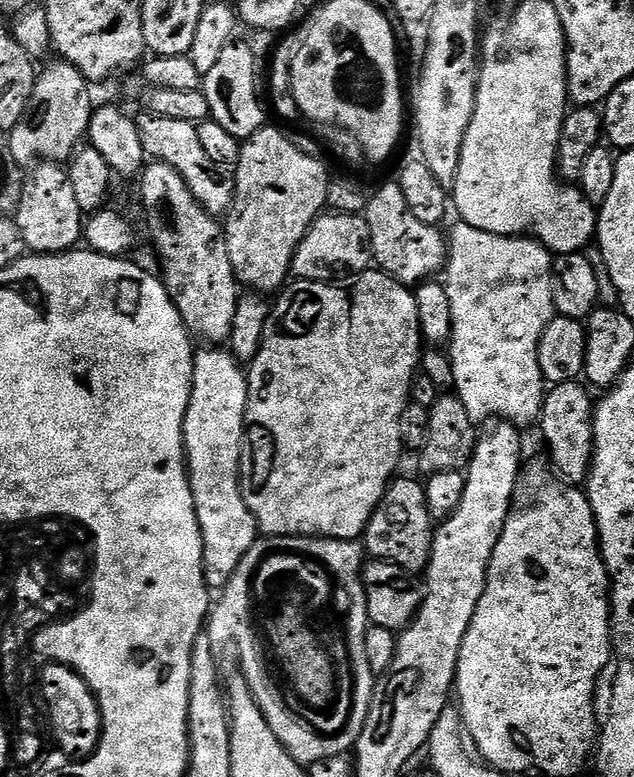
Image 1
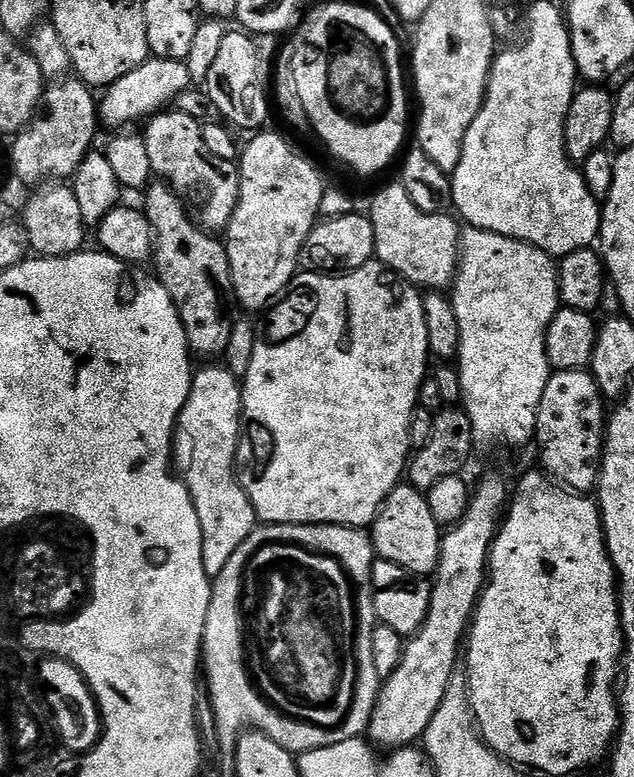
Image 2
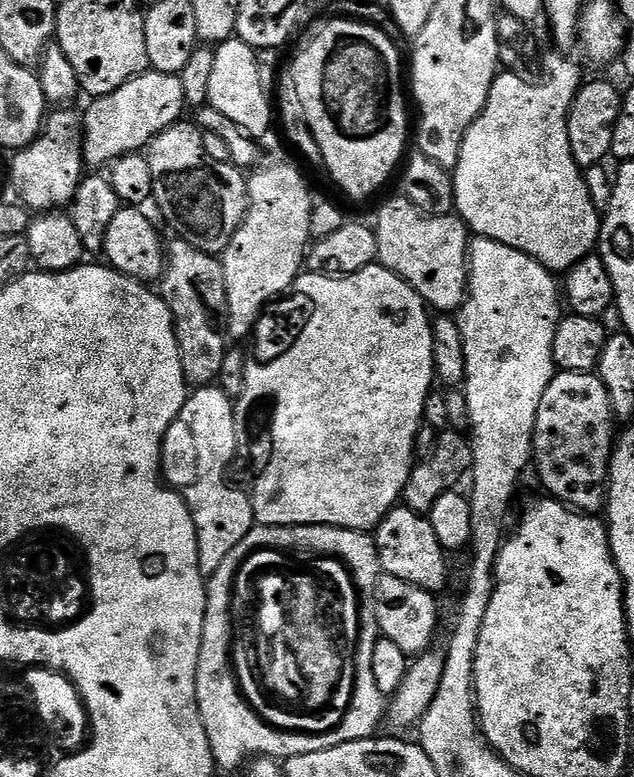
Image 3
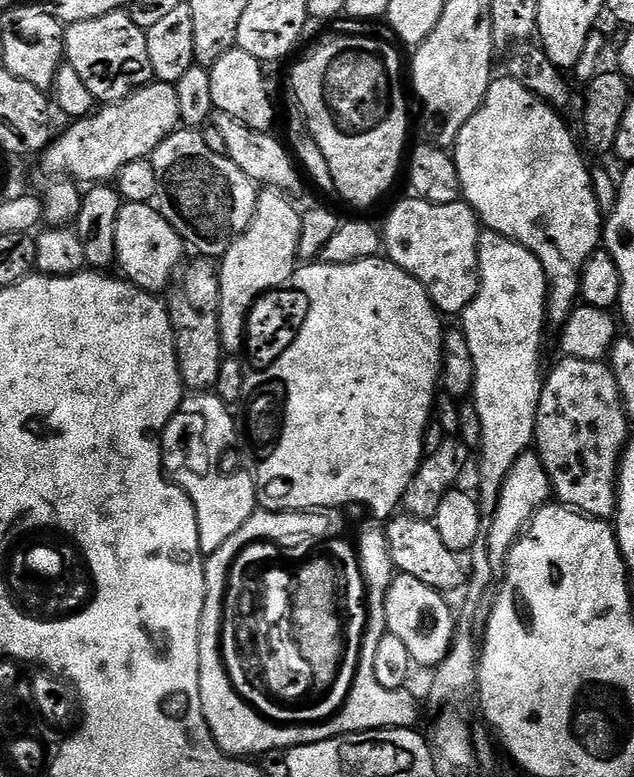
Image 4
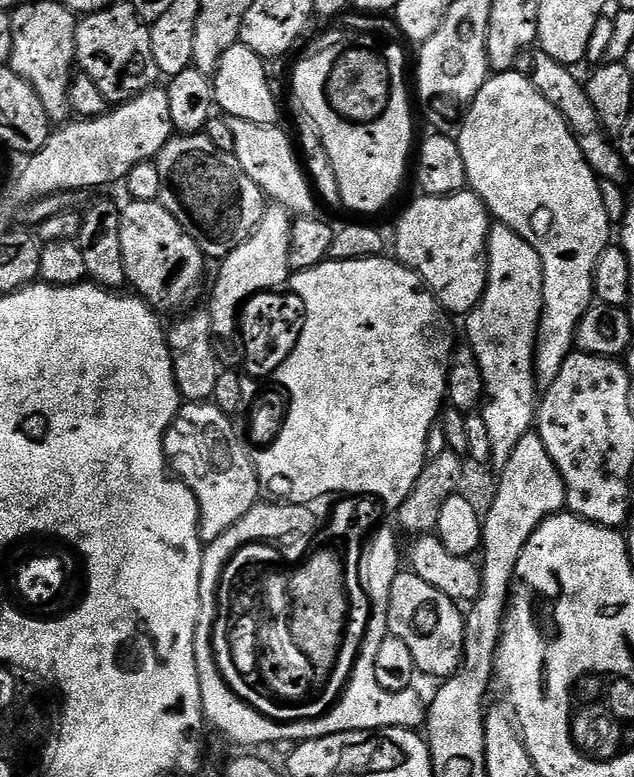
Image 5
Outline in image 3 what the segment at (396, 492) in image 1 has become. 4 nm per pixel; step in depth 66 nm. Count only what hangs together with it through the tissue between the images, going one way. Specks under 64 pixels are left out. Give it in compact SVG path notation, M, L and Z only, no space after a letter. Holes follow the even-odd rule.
M394 506L376 525L374 535L380 566L385 573L427 588L433 594L439 593L439 588L448 580L448 560L444 557L446 549L438 542L427 515L407 506Z

